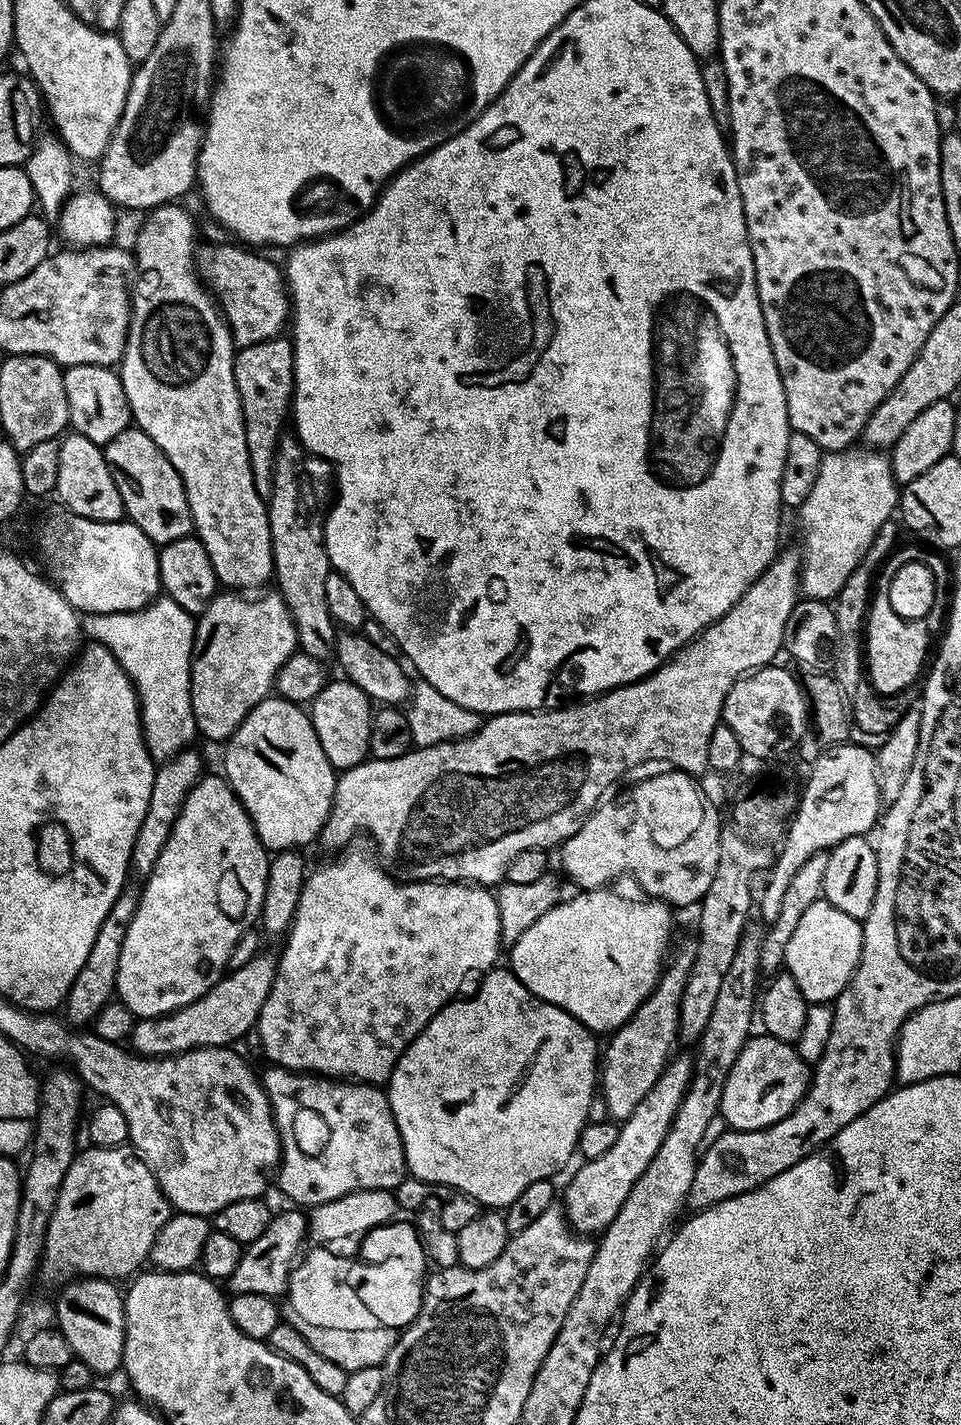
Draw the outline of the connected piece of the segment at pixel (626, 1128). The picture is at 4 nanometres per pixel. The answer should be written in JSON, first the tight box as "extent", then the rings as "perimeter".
{"extent":[562,1055,693,1234],"perimeter":[[[677,1055],[669,1059],[664,1072],[654,1082],[650,1094],[638,1102],[634,1114],[620,1124],[620,1137],[602,1158],[584,1160],[581,1168],[572,1176],[568,1189],[562,1192],[564,1215],[571,1227],[580,1234],[602,1234],[618,1218],[618,1210],[626,1202],[630,1190],[638,1182],[638,1178],[650,1166],[652,1159],[658,1154],[658,1146],[666,1138],[676,1117],[682,1098],[688,1093],[688,1085],[692,1083],[693,1057]]]}

